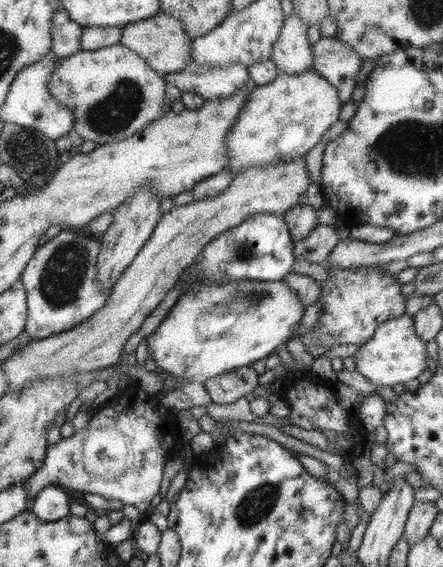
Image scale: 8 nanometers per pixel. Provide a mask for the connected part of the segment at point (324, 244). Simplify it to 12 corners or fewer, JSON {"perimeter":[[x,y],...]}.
{"perimeter":[[319,223],[293,241],[293,253],[312,264],[340,242],[333,225]]}

